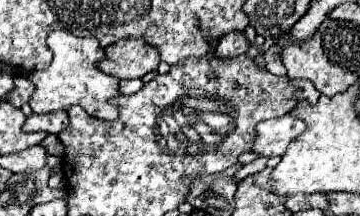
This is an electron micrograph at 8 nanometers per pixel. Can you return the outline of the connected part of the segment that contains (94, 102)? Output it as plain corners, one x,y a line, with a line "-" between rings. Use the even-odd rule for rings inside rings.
55,29
47,37
47,47
53,53
51,65
45,71
33,71
29,75
29,79
35,85
35,93
29,99
33,113
51,113
51,111
67,109
71,105
79,105
93,117
99,117
105,121
115,121
119,117
119,109
111,103
111,99
119,95
119,91
117,91
119,79
95,69
95,63
105,57
99,41
93,37
81,39
63,29

